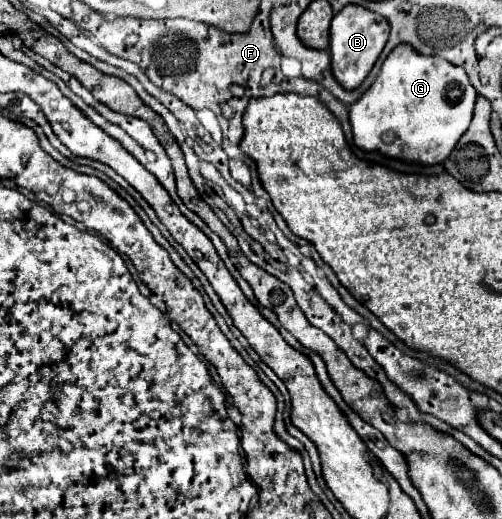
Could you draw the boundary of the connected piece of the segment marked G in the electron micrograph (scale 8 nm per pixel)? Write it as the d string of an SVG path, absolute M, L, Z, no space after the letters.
M397 45L397 49L393 49L393 53L389 53L389 57L383 61L373 85L349 107L353 141L365 151L379 151L387 157L435 165L449 157L459 137L469 127L475 101L477 91L469 83L465 69L445 61L443 57L421 55L411 45Z

